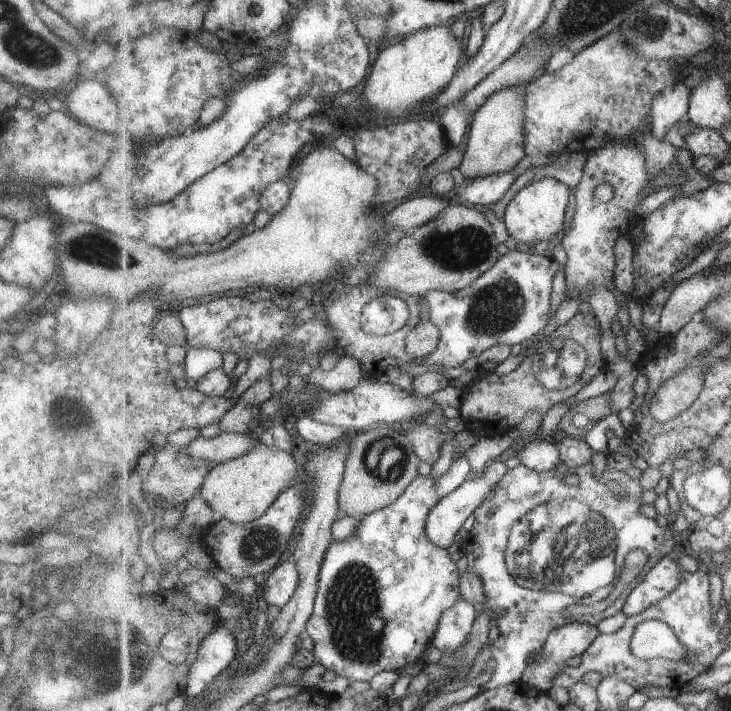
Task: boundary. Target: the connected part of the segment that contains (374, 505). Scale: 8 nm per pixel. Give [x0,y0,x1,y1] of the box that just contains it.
[338,424,421,518]

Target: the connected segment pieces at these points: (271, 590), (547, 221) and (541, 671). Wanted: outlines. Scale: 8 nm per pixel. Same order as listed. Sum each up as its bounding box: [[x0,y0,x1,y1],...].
[[263,558,299,609],[503,177,569,248],[522,622,600,693]]

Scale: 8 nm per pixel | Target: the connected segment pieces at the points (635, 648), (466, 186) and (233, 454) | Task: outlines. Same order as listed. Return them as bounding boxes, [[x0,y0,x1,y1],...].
[[631,620,693,660],[450,169,516,206],[185,432,257,463]]

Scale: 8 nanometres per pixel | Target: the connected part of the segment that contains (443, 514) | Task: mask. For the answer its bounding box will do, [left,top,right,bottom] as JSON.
[426,457,510,548]

